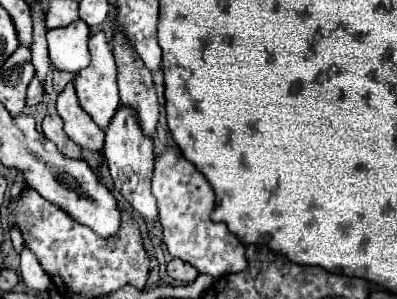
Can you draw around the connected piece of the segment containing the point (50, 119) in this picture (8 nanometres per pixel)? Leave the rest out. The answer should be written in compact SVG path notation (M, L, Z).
M46 114L42 120L42 132L48 140L52 140L58 150L68 156L68 158L82 158L82 152L76 144L72 144L72 140L68 138L68 134L62 130L62 120L58 114Z

